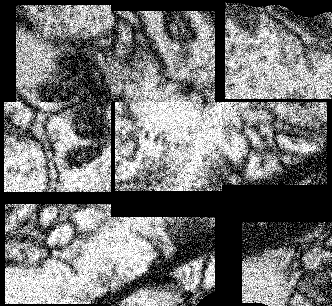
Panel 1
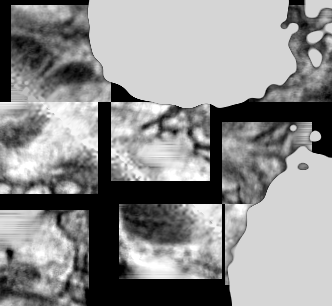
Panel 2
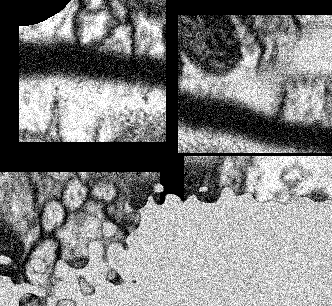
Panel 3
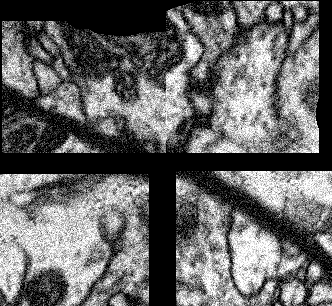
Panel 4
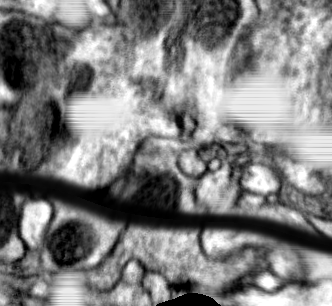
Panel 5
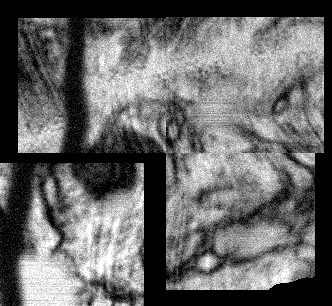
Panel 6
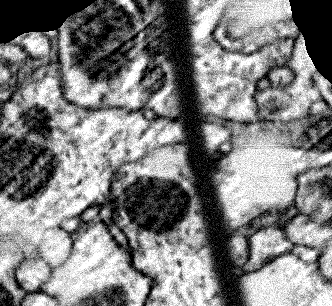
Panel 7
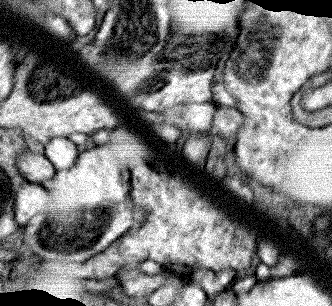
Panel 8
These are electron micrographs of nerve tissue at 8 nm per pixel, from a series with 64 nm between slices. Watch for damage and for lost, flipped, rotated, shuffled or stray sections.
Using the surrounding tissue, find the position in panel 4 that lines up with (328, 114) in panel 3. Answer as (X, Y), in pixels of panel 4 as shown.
(275, 102)

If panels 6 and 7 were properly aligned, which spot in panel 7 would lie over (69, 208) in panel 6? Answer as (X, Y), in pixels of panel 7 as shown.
(146, 255)

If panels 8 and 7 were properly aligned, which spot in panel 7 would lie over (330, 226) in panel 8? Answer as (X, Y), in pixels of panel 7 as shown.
(321, 133)

